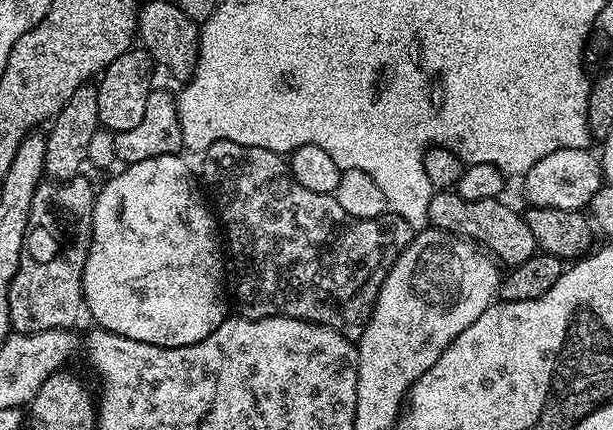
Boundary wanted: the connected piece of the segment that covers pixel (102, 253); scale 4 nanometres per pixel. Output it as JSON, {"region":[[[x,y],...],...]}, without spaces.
{"region":[[[169,153],[156,155],[156,159],[140,159],[140,163],[122,167],[103,189],[97,190],[92,239],[82,276],[82,299],[97,328],[169,349],[200,343],[228,316],[225,299],[218,297],[222,261],[224,265],[220,225],[211,206],[206,206],[194,190],[190,169],[180,158]]]}

